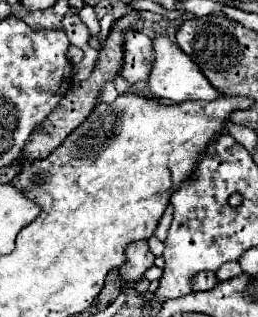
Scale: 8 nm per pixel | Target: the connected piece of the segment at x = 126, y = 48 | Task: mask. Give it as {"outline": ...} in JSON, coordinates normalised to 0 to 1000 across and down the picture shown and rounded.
{"outline":[[[484,98],[484,123],[477,123],[477,205],[461,237],[492,256],[492,262],[539,262],[539,256],[570,256],[570,224],[585,218],[585,123],[554,104],[531,98]]]}

